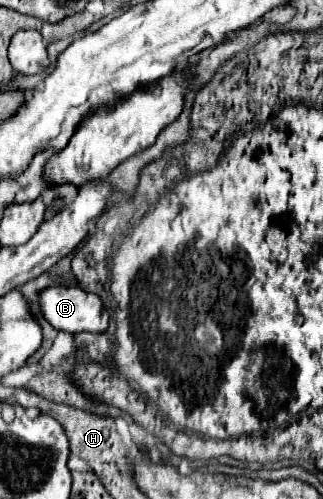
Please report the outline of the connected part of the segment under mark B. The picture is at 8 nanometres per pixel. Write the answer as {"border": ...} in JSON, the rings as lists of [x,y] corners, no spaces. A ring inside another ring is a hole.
{"border":[[[49,286],[41,290],[39,310],[55,330],[71,334],[105,332],[109,324],[101,298],[77,286]]]}

